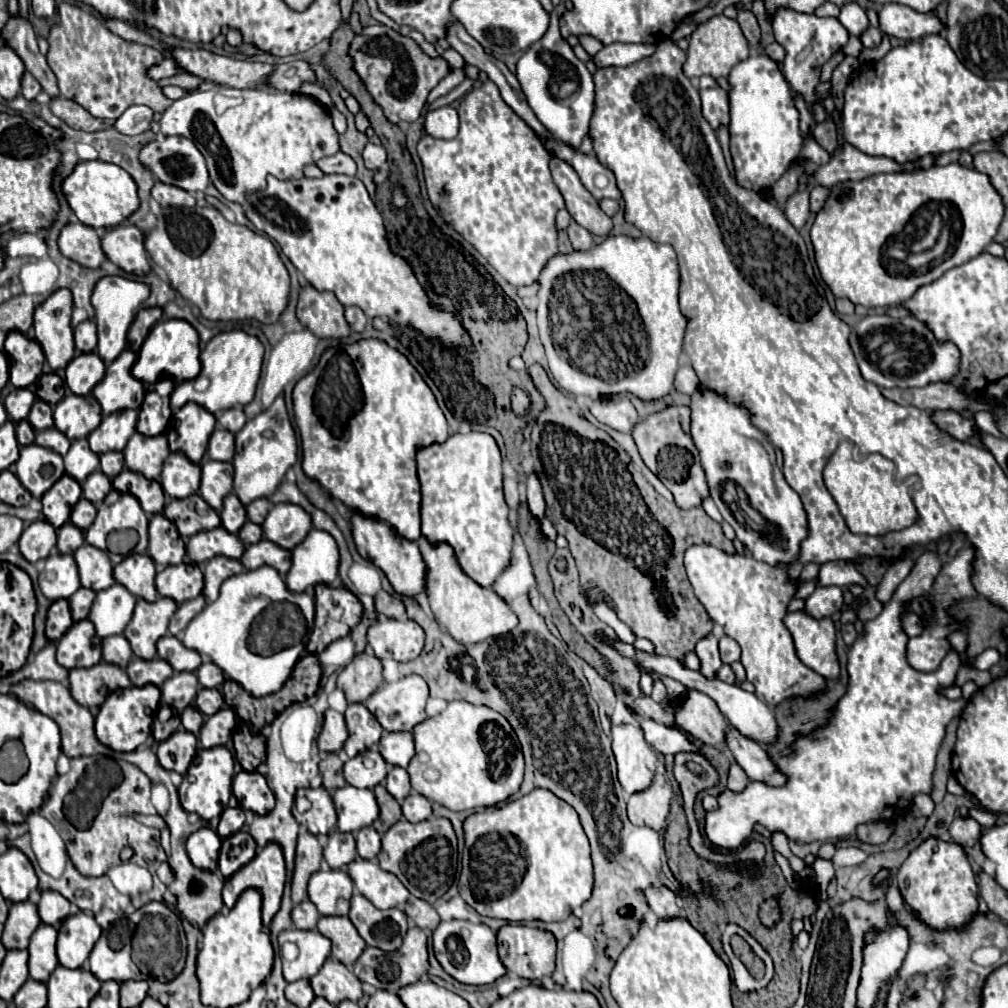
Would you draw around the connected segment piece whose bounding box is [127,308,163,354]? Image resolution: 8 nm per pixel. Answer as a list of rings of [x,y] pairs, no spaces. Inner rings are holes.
[[[141,308],[129,328],[129,334],[127,334],[127,342],[129,342],[129,350],[131,352],[139,352],[145,336],[149,334],[149,330],[163,318],[163,312],[161,308]]]

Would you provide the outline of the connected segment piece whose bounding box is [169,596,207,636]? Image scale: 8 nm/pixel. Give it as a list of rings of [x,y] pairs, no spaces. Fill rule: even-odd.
[[[197,596],[197,598],[189,600],[189,602],[179,604],[177,612],[173,614],[173,618],[171,618],[171,622],[169,622],[169,634],[177,636],[179,632],[183,632],[185,626],[205,608],[205,604],[207,604],[207,602],[205,602],[203,596]]]

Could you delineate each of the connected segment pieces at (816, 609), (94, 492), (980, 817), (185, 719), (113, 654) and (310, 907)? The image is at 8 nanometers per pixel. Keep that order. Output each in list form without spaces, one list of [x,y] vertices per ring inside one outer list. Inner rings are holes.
[[[817,586],[815,592],[807,598],[805,610],[813,618],[825,618],[833,612],[841,610],[843,606],[843,592],[839,586]]]
[[[95,470],[93,474],[89,474],[89,478],[83,482],[83,496],[95,506],[99,506],[109,492],[111,492],[111,480],[105,478],[101,470]]]
[[[970,808],[969,814],[981,825],[981,827],[988,828],[995,825],[997,822],[997,816],[991,812],[982,812],[976,808]]]
[[[187,706],[185,712],[181,714],[181,724],[187,732],[197,736],[201,730],[201,724],[203,724],[203,714],[199,710],[195,710],[195,706]]]
[[[123,634],[109,636],[103,640],[103,660],[109,664],[115,664],[119,668],[127,668],[129,660],[133,658],[131,646]]]
[[[303,900],[301,904],[293,906],[293,910],[291,910],[291,920],[293,920],[295,928],[301,928],[301,930],[313,930],[317,926],[319,916],[321,914],[317,912],[317,908],[311,900]]]

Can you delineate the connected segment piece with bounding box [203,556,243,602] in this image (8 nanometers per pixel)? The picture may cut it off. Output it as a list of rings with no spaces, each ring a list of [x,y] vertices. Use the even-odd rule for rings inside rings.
[[[211,558],[205,566],[203,566],[203,578],[205,578],[205,588],[203,588],[203,596],[207,598],[207,602],[215,602],[219,596],[219,588],[221,584],[235,576],[241,574],[243,566],[239,560],[231,560],[231,558]]]

